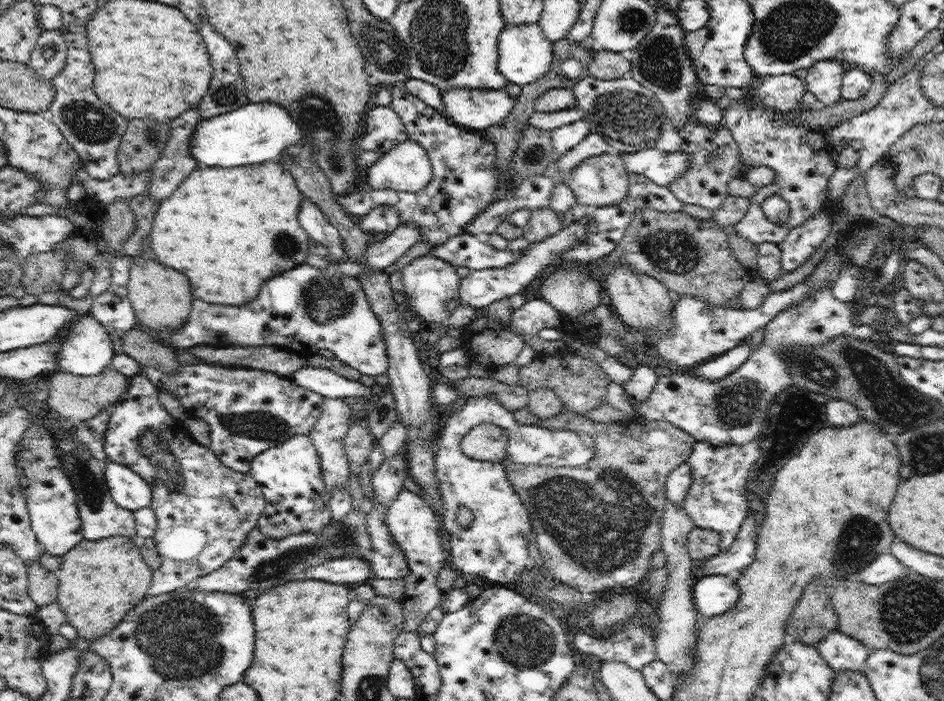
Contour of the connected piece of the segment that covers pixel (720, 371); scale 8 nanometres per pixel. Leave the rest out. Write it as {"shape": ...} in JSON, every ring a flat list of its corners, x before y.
{"shape":[[743,342,728,350,723,355,714,357,710,361,706,361,702,366,696,370,692,370,694,375,700,375,708,380,720,380,724,376,736,372,740,366,744,365,744,362,748,361,751,356,750,344,744,344]]}

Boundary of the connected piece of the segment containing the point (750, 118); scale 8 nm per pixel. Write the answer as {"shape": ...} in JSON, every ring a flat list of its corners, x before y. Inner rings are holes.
{"shape":[[732,100,730,106,723,110,722,122,738,143,742,164,769,166,776,173,774,183,757,187,756,194,749,198,746,214,734,225,738,236,752,244,772,242,779,245,792,228,801,227,818,209,829,205,827,186,837,169,835,160,831,158,830,144,823,131,809,124,800,126,789,122,792,111,795,110,782,112,773,107,761,108,746,100],[772,194,779,194,789,204,790,214,785,224,771,222,762,211,762,202]]}

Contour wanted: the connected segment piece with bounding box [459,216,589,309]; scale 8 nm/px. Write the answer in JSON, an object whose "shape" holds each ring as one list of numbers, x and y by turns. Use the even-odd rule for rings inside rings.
{"shape":[[589,217,575,219,569,226,562,227,555,235,544,240,531,243,522,258,504,268,485,268,468,273,468,276,460,279,459,294,460,304,473,307,474,309,487,308,491,303,502,300,515,294,523,293,542,270,550,264,555,264,557,254,576,246,587,235]]}

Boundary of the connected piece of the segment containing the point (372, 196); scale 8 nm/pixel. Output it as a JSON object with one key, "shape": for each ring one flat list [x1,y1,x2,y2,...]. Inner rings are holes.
{"shape":[[396,84,390,88,392,100,389,107,401,118,405,126,407,138,416,141,428,153,433,168,432,180,424,190,418,192,404,192,392,190,370,189,363,191,360,188,353,190,350,194,335,194,337,201,350,214,366,216,371,210,379,206,393,206,400,215,401,224,415,224,421,230,421,240,430,242,432,246,444,244,451,236,458,236,466,233,469,224,476,220,476,217,494,201,504,197,511,197,516,190,518,180,503,176,503,172,497,170,497,152,494,143,480,131,463,128,456,125,443,113,439,113,424,101,408,93,404,84]]}

